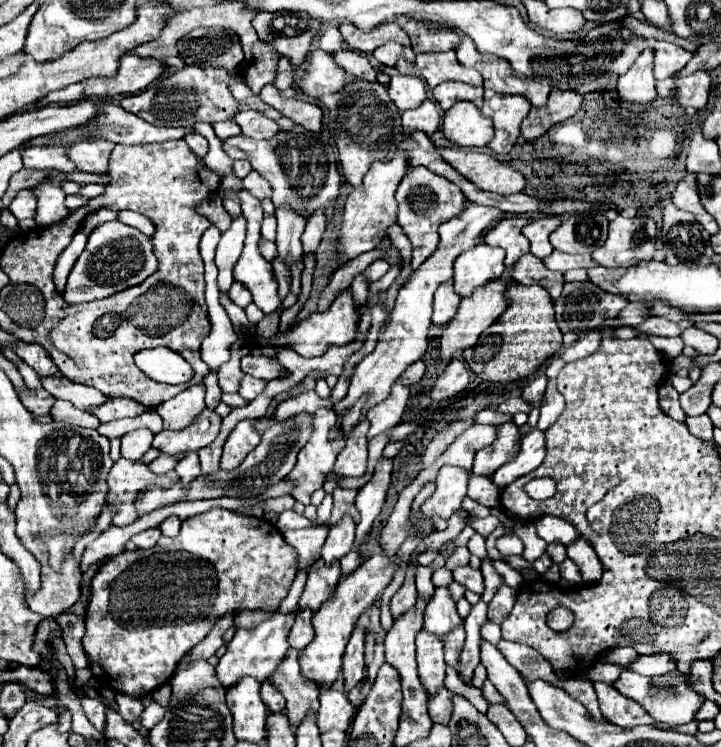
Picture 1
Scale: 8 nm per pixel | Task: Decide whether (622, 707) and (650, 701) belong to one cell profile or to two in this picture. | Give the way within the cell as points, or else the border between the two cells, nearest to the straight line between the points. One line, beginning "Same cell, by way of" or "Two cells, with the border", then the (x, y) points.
Two cells, with the border (613, 685), (620, 694), (638, 703), (656, 722), (662, 722), (674, 727), (689, 724), (696, 720)

